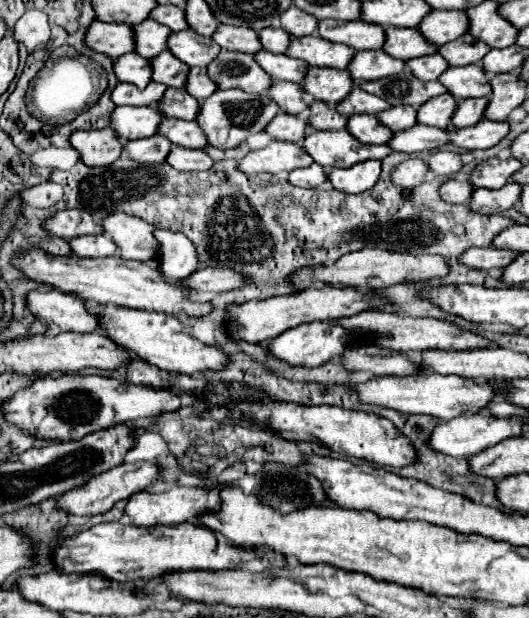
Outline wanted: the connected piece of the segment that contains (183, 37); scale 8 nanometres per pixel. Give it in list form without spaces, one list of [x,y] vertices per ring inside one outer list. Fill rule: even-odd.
[[[192,29],[172,33],[168,39],[168,49],[190,67],[206,67],[220,53],[220,47],[212,43],[212,37],[200,37]]]

